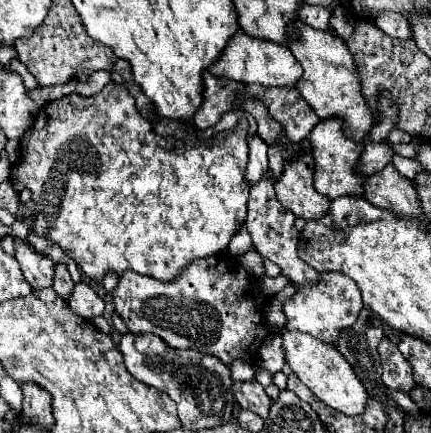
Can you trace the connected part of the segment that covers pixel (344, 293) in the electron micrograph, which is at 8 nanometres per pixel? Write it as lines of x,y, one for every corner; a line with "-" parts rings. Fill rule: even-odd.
322,273
322,279
318,285
308,287
308,289
298,289
294,297
284,303
286,327
310,333
316,339
322,339
334,345
334,339
338,339
338,331
342,327
354,325
362,307
364,307
362,297
358,295
358,287
352,279
346,279
346,275

